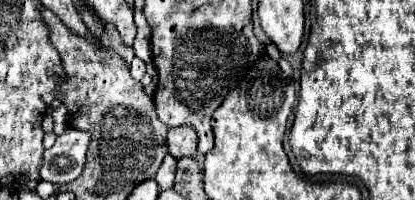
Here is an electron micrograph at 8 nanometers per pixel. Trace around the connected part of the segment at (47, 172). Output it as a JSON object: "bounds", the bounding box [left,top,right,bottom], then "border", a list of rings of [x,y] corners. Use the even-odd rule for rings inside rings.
{"bounds":[39,128,89,184],"border":[[[67,128],[61,136],[57,136],[57,142],[43,152],[43,162],[39,168],[41,180],[55,184],[73,182],[85,166],[87,146],[89,146],[87,132]]]}

